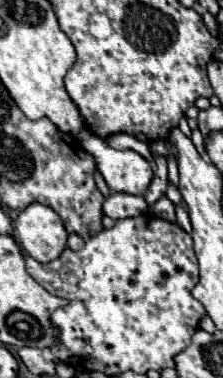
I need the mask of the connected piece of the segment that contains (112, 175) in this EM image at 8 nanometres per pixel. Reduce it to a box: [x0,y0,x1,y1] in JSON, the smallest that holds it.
[78,128,152,196]

